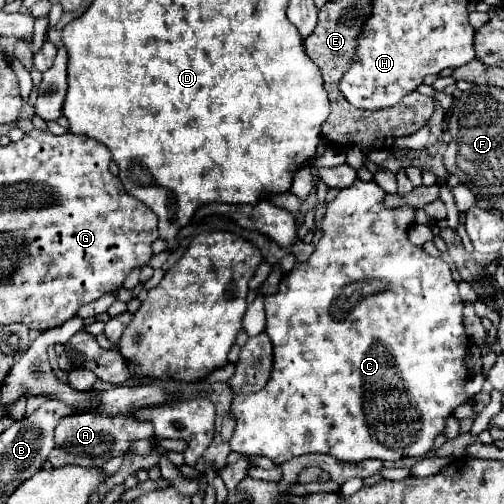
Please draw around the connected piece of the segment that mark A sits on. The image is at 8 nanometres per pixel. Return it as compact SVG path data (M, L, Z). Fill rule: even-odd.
M77 413L77 415L67 415L61 419L61 423L55 427L55 447L49 455L49 463L53 467L61 465L81 465L81 467L103 467L111 457L121 455L127 451L127 447L137 441L137 439L147 439L155 443L163 451L175 451L183 453L185 443L179 439L157 439L153 435L153 425L147 421L135 421L135 419L101 419L99 415L93 413Z

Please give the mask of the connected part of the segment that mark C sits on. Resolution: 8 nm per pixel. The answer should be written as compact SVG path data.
M355 179L353 185L341 189L341 191L337 193L337 197L327 205L327 213L325 213L325 217L323 217L323 221L321 221L323 237L321 237L321 241L317 243L313 255L311 255L305 263L297 263L289 273L283 275L283 281L279 283L279 291L277 291L277 293L265 295L265 313L267 313L267 329L265 329L265 333L269 335L269 339L271 339L271 343L273 343L275 365L273 365L273 373L271 373L269 383L267 383L261 391L251 393L251 395L243 395L243 393L241 393L241 395L235 395L235 397L233 397L231 411L229 411L229 413L235 417L235 435L233 435L231 443L229 443L229 445L231 445L231 451L243 453L243 455L263 455L263 457L273 459L277 465L281 465L281 463L285 463L285 461L289 461L289 459L293 459L293 457L307 455L307 453L325 453L325 455L331 455L331 457L335 457L337 461L343 461L343 463L357 463L357 461L363 461L363 459L397 461L397 459L401 459L401 457L423 457L423 455L433 447L433 439L435 439L439 433L443 433L445 417L451 415L451 413L455 411L457 405L469 401L469 397L463 393L463 383L469 379L467 367L465 367L465 363L463 363L463 359L465 359L465 355L467 355L467 351L469 351L469 339L467 339L465 329L463 329L463 301L461 301L461 297L459 297L457 283L455 283L455 279L453 279L453 275L451 275L449 265L447 265L443 259L437 259L437 257L427 255L421 247L413 245L413 243L407 239L407 229L409 229L409 225L413 223L413 209L407 207L407 205L403 205L403 207L399 207L399 209L387 209L387 207L383 205L383 197L385 197L385 191L383 191L375 181L365 183L365 181L361 181L361 179Z

